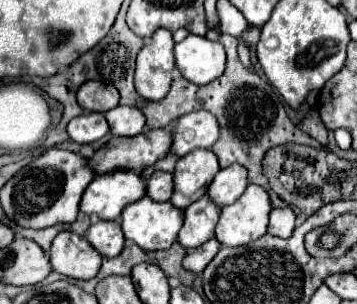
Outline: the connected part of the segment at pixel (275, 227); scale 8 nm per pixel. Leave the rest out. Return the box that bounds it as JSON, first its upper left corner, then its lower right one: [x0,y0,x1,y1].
[269,207,297,239]

